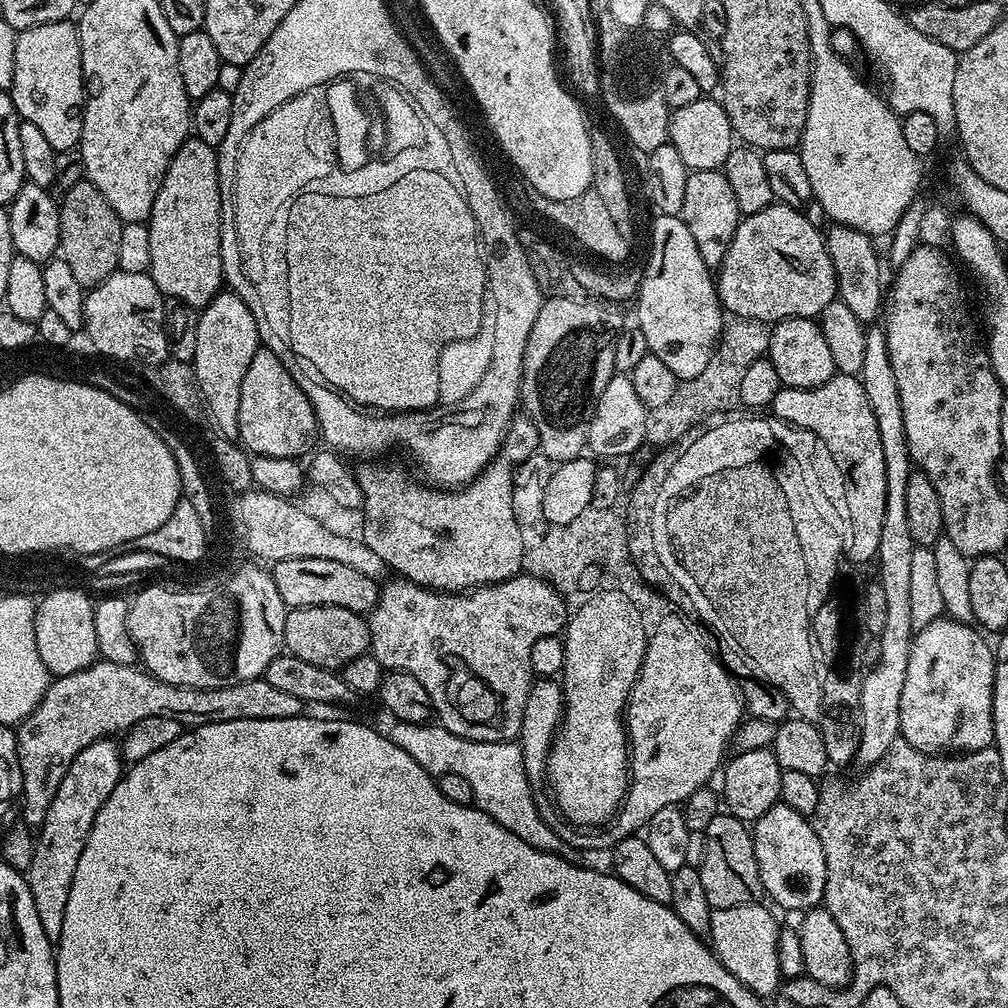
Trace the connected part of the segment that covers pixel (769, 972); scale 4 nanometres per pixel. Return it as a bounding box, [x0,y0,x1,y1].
[709,903,782,998]

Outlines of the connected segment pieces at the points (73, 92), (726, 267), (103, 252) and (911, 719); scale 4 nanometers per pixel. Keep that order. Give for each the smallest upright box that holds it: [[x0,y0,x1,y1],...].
[[10,19,86,154],[715,202,838,326],[60,179,124,290],[900,618,996,754]]

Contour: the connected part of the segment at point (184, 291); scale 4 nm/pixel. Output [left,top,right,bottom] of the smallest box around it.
[146,138,226,310]

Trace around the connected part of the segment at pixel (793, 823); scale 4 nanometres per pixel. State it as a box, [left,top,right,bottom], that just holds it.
[752,802,828,914]

